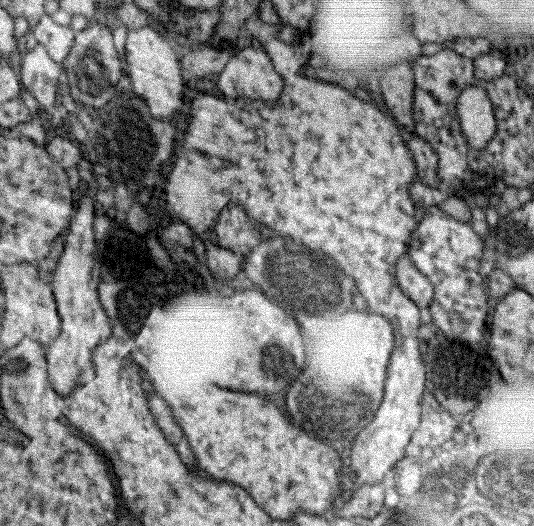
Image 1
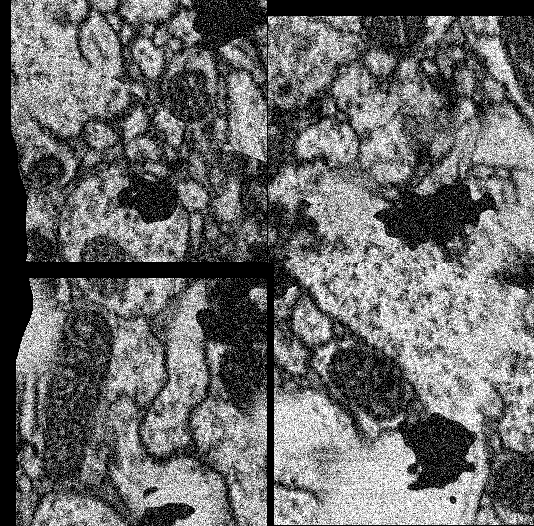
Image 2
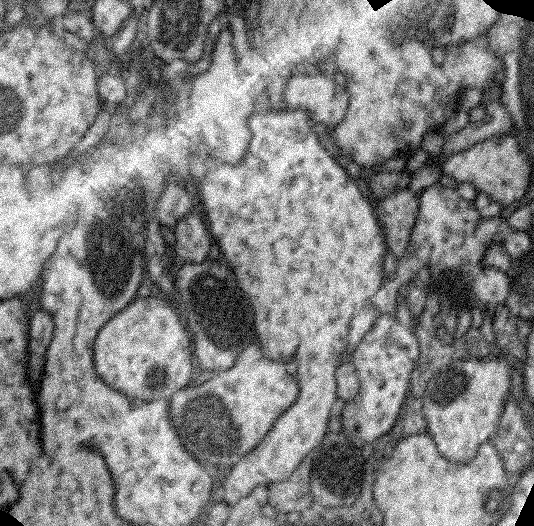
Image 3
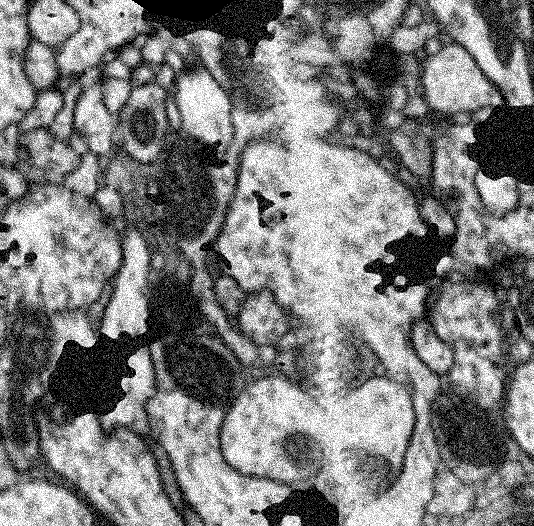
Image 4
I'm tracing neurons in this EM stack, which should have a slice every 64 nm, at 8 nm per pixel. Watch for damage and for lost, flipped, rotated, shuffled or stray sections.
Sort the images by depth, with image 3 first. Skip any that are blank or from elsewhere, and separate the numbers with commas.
3, 2, 1, 4

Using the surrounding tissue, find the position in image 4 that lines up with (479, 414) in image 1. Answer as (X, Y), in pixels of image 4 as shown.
(495, 484)

